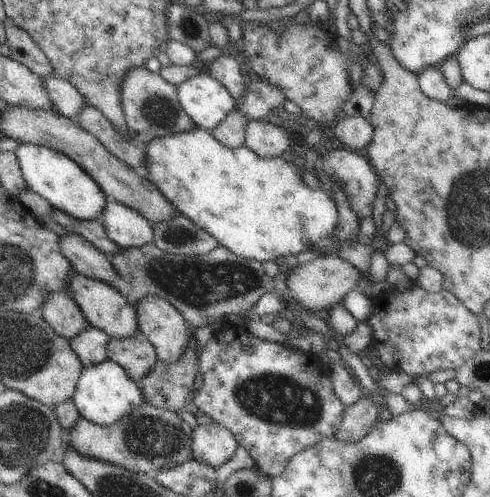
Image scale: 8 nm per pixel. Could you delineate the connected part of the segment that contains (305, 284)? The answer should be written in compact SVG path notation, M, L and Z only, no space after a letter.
M331 254L328 257L317 257L305 264L300 264L289 272L285 283L296 302L306 310L316 312L343 301L348 292L356 289L360 278L362 274L358 268L354 268L350 262Z

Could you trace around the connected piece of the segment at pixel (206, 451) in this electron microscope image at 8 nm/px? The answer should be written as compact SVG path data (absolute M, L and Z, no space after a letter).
M212 422L192 431L192 456L196 462L219 468L234 456L239 444L225 426Z

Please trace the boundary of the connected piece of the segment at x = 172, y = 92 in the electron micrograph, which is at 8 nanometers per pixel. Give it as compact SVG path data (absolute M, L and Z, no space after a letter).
M140 66L132 68L131 72L126 74L122 84L120 84L120 102L122 102L122 110L127 124L127 136L138 148L145 148L146 144L150 144L154 138L164 138L180 132L188 132L195 128L195 122L182 110L180 106L177 86L166 82L160 73L150 72L146 67Z

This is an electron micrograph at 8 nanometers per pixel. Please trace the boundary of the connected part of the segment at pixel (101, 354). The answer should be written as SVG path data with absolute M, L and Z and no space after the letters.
M90 326L70 340L72 350L80 358L83 367L96 366L107 359L106 346L110 337L102 330Z

